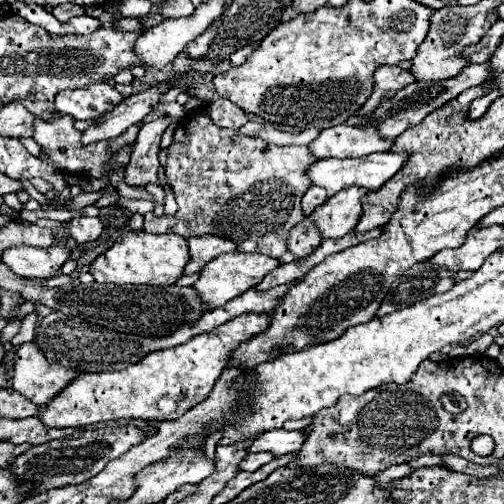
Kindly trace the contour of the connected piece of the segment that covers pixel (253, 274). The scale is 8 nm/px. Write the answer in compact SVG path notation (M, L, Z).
M236 251L226 253L226 255L220 255L220 257L208 261L202 267L198 281L194 283L194 291L200 297L202 305L206 305L206 307L212 305L212 309L216 309L218 305L224 305L224 301L230 301L232 297L238 297L240 293L258 285L278 265L280 265L278 259L270 259L270 257L264 257L258 253L236 253Z

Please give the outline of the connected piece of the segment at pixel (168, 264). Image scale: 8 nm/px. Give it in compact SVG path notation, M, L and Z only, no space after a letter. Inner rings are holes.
M144 231L128 233L126 237L118 239L108 251L98 255L92 265L90 273L98 283L132 283L132 285L172 285L184 271L188 263L188 243L180 235L150 235Z

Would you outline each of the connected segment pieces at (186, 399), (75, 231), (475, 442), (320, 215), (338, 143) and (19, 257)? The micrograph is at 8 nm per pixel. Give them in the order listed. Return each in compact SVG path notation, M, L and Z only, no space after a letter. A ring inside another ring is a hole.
M246 313L216 327L210 333L194 337L184 345L146 355L142 361L130 365L128 369L108 373L82 373L72 379L62 393L48 401L48 405L38 409L38 419L46 429L76 429L92 423L108 423L120 419L176 419L208 397L216 379L226 367L224 361L228 359L228 353L236 349L240 341L262 333L266 325L268 315Z
M76 217L68 221L68 233L76 243L90 243L100 237L102 223L98 217Z
M480 435L472 439L472 451L478 455L488 455L494 449L494 441L488 435Z
M356 187L340 191L332 195L324 205L316 207L310 215L306 215L306 219L318 227L322 241L340 239L356 227L356 221L362 213L360 199L366 193L366 189Z
M336 125L330 129L322 129L320 135L310 143L310 153L320 157L364 157L376 151L388 151L392 141L382 139L376 133L374 125L368 127L350 127L350 125Z
M16 245L2 253L2 263L24 279L50 279L68 257L70 251L60 245L52 245L48 249Z

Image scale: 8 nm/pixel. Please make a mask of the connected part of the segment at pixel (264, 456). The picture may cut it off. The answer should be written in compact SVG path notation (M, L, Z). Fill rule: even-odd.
M254 453L254 455L246 455L244 461L240 463L240 469L242 471L256 471L260 469L262 465L266 465L268 461L272 461L272 453Z

